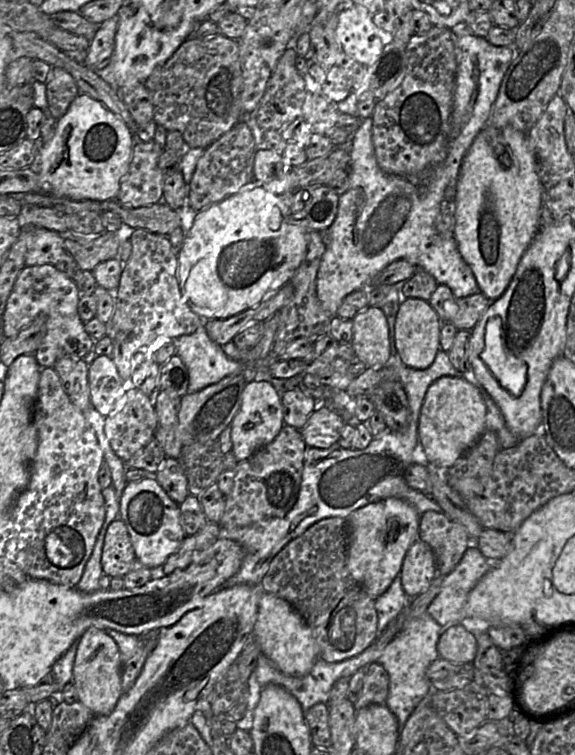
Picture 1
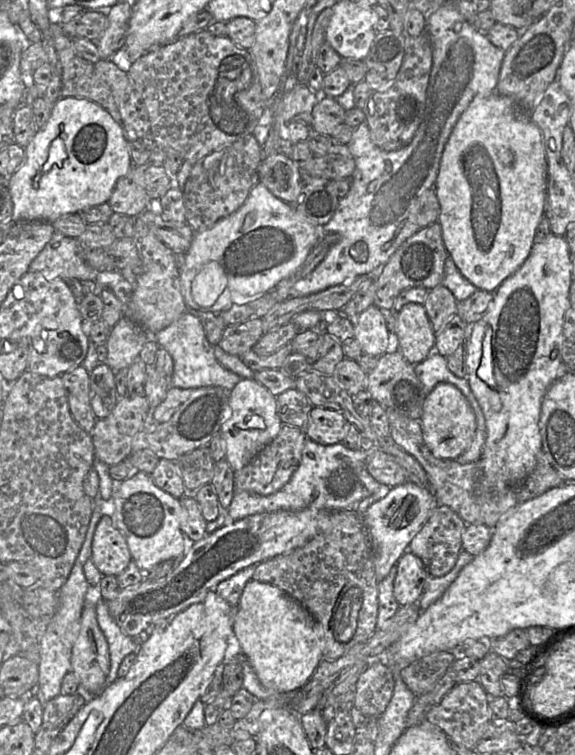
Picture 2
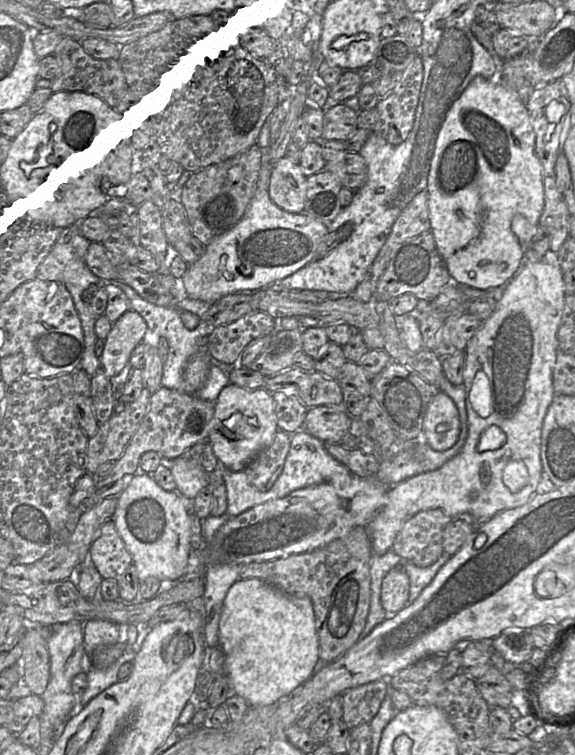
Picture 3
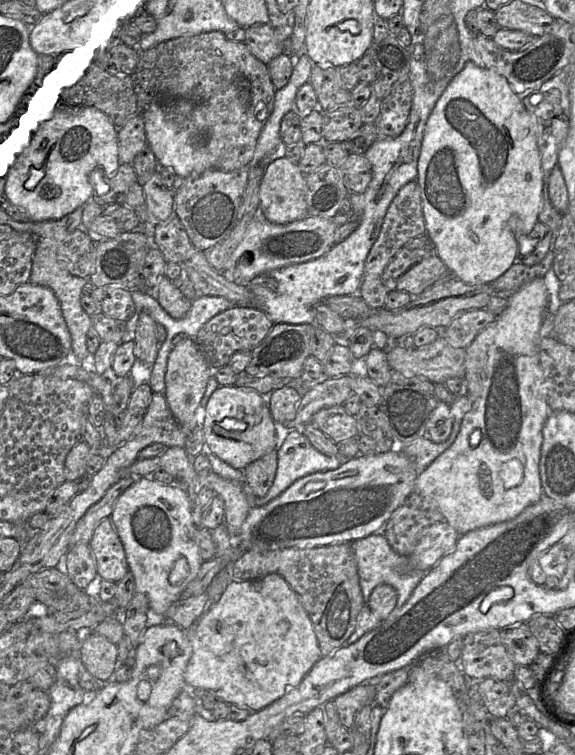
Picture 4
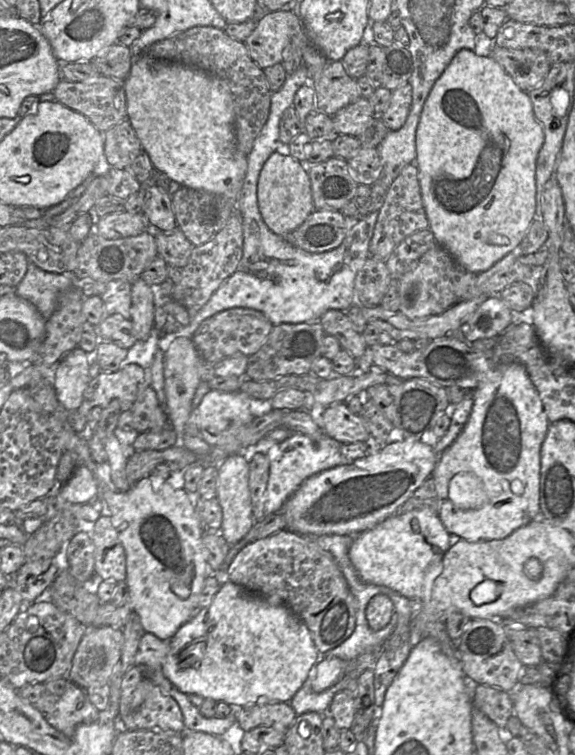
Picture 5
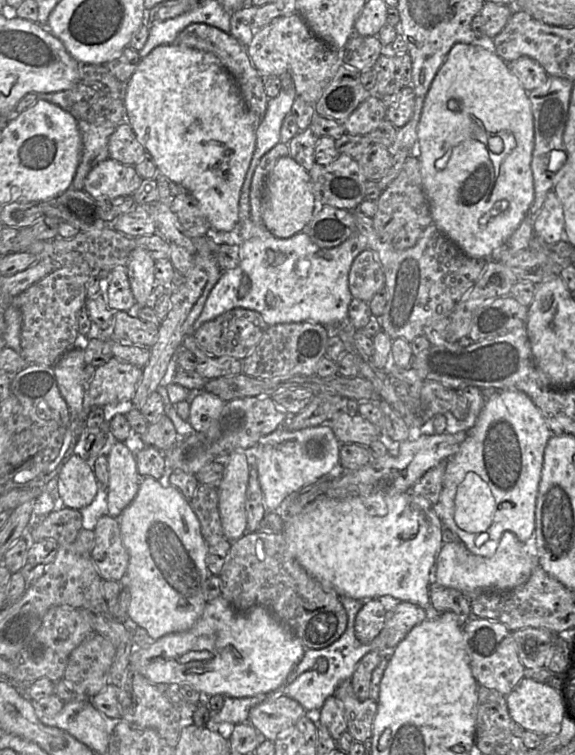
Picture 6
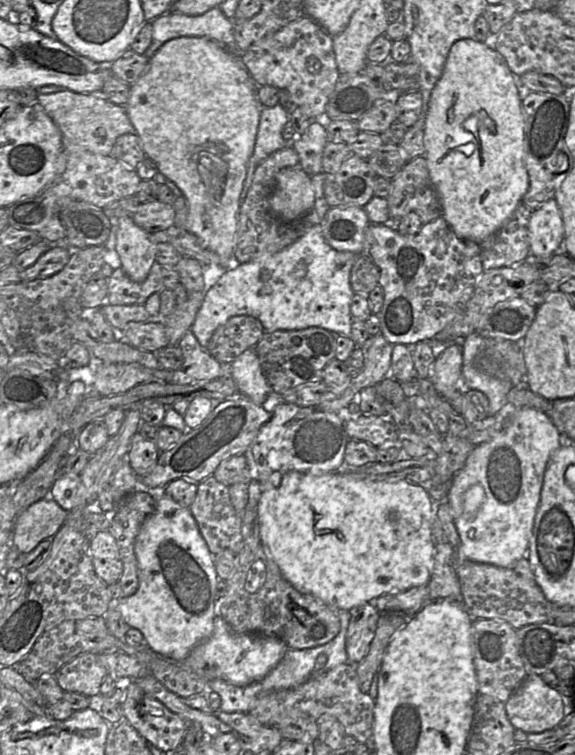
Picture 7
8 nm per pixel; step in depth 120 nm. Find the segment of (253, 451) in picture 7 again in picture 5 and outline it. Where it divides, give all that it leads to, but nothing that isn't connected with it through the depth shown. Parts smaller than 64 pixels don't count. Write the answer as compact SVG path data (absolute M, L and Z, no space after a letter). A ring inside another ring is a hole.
M321 432L319 437L294 434L290 438L275 443L266 455L269 458L269 479L265 492L264 514L279 512L287 499L310 476L342 465L341 444Z

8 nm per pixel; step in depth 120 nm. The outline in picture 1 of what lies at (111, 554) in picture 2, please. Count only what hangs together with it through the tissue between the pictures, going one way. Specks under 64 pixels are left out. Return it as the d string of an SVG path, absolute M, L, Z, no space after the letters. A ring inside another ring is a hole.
M114 519L105 532L101 568L106 576L123 577L135 560L130 537L124 522Z

